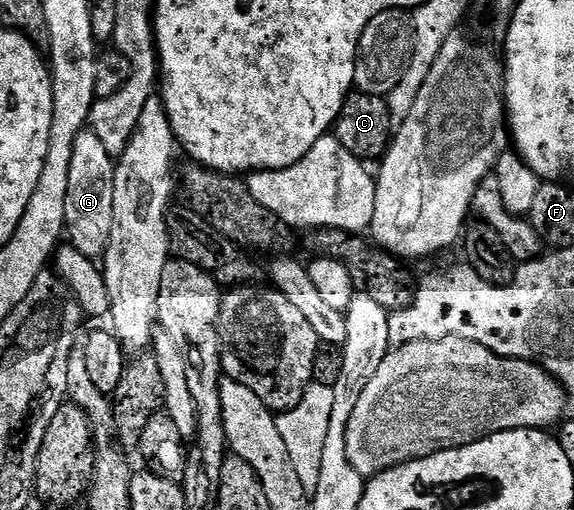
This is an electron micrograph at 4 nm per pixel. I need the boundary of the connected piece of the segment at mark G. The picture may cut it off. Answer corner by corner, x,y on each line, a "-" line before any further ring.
85,128
74,140
74,156
70,160
70,184
66,187
67,241
82,256
96,260
108,249
114,224
114,176
116,162
108,153
106,144
90,128

